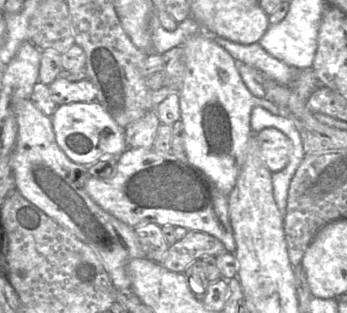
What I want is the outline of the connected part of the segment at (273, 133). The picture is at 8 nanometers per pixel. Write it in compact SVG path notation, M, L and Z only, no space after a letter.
M264 128L256 133L261 158L272 173L281 171L289 163L292 144L289 138L276 128Z

